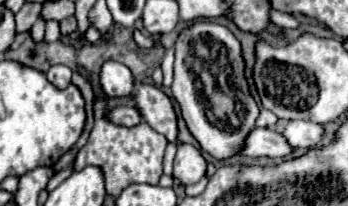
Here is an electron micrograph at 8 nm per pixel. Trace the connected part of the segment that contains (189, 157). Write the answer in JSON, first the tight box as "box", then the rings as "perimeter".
{"box":[174,144,206,186],"perimeter":[[[178,144],[174,158],[174,176],[186,186],[198,182],[206,174],[206,160],[192,144]]]}

